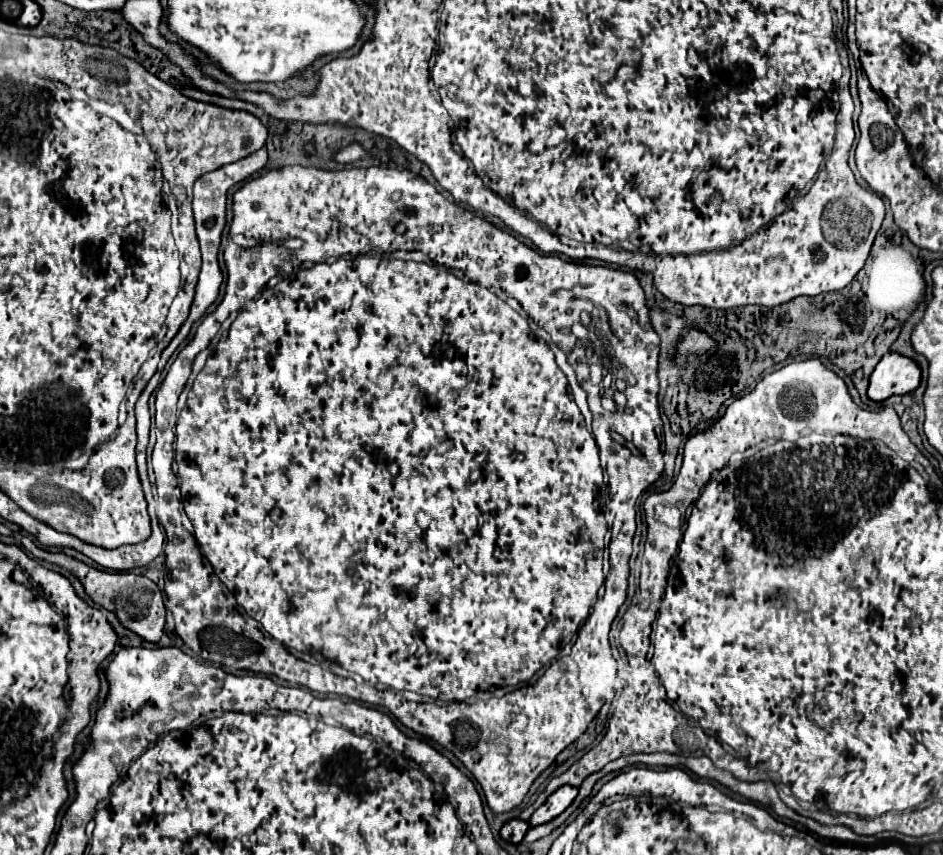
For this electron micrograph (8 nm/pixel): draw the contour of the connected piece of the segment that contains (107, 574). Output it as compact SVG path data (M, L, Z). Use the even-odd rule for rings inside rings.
M22 537L22 547L32 553L36 559L60 565L64 569L68 569L70 573L74 573L80 583L84 585L86 595L98 603L102 609L106 611L114 611L118 621L132 633L136 633L138 637L142 637L148 643L158 643L162 633L164 633L164 617L166 617L166 609L164 609L164 599L162 593L158 589L158 585L154 581L150 581L144 575L134 575L134 573L112 573L112 571L98 571L94 567L88 567L64 553L48 553L46 549L38 547L36 543L32 543L30 537Z

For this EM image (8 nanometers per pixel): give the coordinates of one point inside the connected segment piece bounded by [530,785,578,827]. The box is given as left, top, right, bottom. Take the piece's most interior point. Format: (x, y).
(559, 800)

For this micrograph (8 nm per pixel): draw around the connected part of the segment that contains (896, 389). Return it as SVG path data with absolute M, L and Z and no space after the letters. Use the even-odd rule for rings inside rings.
M886 353L886 357L874 367L868 385L868 397L872 401L884 401L892 395L904 395L920 385L920 367L898 353Z

